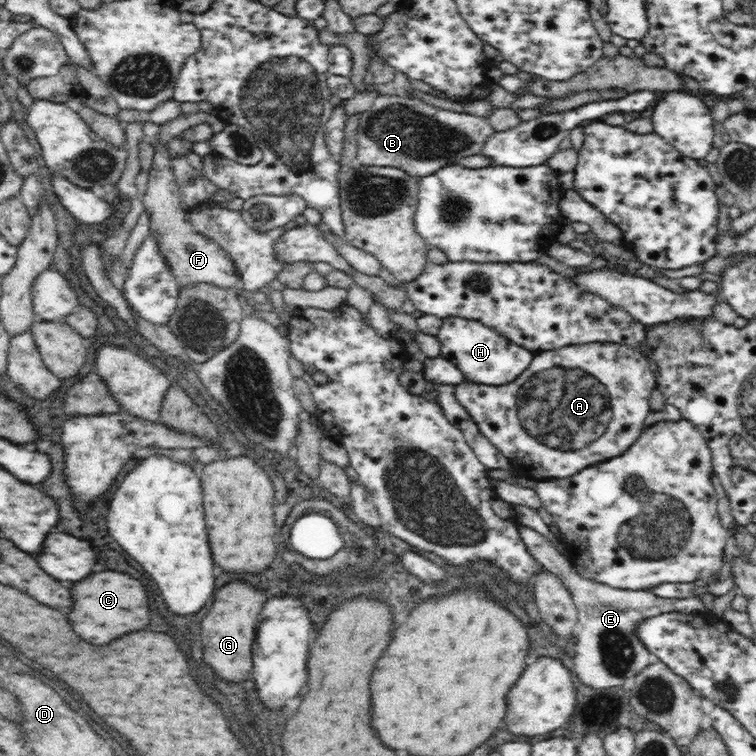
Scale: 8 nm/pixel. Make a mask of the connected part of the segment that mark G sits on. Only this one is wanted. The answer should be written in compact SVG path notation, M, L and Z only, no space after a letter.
M228 582L216 596L210 612L202 620L202 640L206 646L204 662L218 672L224 680L244 680L246 672L252 670L252 648L256 640L256 628L260 624L260 612L266 604L266 592L250 586L248 582Z

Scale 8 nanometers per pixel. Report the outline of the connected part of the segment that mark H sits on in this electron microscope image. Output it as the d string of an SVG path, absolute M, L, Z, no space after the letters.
M444 318L436 338L442 347L440 356L452 361L464 373L464 380L485 385L498 386L516 380L536 355L501 336L493 328L467 318Z

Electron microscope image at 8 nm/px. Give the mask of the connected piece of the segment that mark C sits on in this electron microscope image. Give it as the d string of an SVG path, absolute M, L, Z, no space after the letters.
M96 572L72 586L74 606L68 614L72 628L82 640L102 646L124 634L136 632L142 626L150 626L150 600L146 586L122 572Z

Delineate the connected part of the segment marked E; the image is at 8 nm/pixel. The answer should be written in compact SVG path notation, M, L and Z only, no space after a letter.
M516 524L519 535L539 564L551 573L560 577L560 581L570 591L574 604L578 609L578 618L582 624L577 636L576 656L574 656L574 672L576 676L590 688L612 688L630 684L639 672L648 665L656 664L658 657L646 649L646 645L636 635L636 624L642 620L654 618L666 612L679 612L685 616L705 614L702 599L698 596L690 598L664 598L656 596L650 590L624 590L612 588L602 582L594 582L577 573L577 568L569 560L568 554L554 549L554 544L544 535L525 525Z

